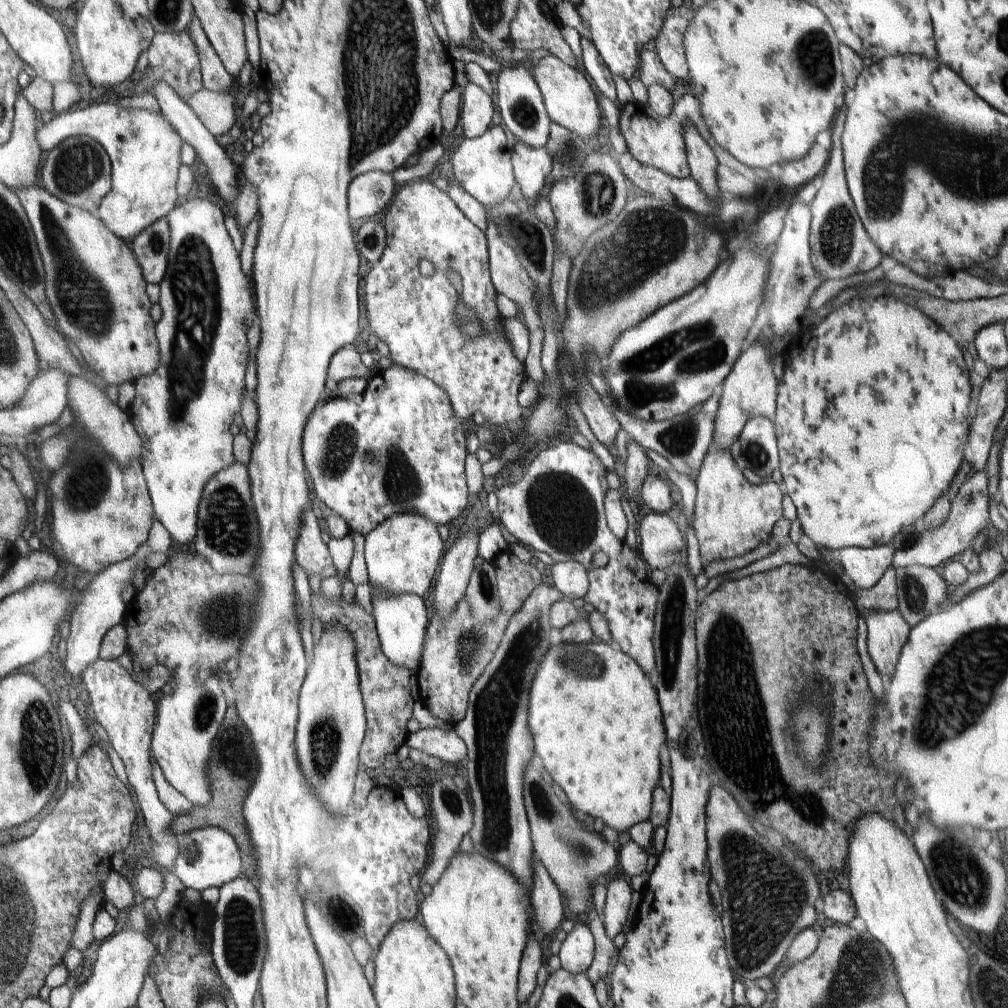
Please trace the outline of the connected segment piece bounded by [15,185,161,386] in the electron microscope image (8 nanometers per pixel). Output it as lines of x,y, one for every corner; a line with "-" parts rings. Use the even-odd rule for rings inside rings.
38,185
17,189
15,193
24,212
26,212
27,217
29,218
33,233
35,234
37,247
41,259
43,260
43,267
45,270
45,295
47,296
47,301
55,316
57,326
60,328
59,332
66,339
71,339
72,344
74,344
81,352
84,363
88,364
94,373
100,375
107,385
114,384
114,386
120,386
120,384
124,384
124,382
134,384
138,379
150,376
153,372
156,372
158,365
161,363
159,342
155,335
156,323
150,314
150,307
152,304
145,291
147,282
143,277
142,269
136,260
130,242
122,240
111,230
108,230
106,225
96,215
58,200
58,198
52,196
52,193
49,193
45,188
38,187

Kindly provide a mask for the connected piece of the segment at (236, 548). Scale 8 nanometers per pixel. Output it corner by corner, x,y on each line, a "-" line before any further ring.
236,460
212,476
203,488
197,510
197,533
192,546
221,575
252,576
253,567
261,555
258,519
250,492
248,471

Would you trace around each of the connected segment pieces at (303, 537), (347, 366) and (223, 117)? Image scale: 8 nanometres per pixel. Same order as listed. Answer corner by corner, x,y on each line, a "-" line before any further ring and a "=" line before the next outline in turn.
311,506
301,516
301,527
296,537
294,552
295,562
305,570
308,576
319,574
323,579
337,575
329,548
322,541
320,524
=
350,346
342,347
330,362
328,376
334,382
342,382
346,379
366,379
370,380
370,368
365,367
360,361
360,354
=
204,88
189,96
186,104
196,113
204,126
215,136
226,134
236,122
234,112
237,96
217,93

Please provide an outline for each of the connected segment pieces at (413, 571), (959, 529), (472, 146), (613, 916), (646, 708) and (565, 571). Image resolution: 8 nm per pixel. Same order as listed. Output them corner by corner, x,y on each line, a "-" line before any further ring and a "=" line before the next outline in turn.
416,511
401,512
384,520
365,536
365,563
370,587
391,593
424,596
444,555
436,525
=
987,468
974,472
972,476
962,483
958,496
951,502
951,509
945,523
938,529
926,529
923,519
920,518
910,526
902,528
890,545
894,547
893,564
897,569
910,565
920,565
933,569
940,569
956,554
962,554
964,550
971,548
974,539
982,531
985,531
989,520
989,480
=
497,124
488,129
481,137
465,138
452,155
452,180
472,198
475,198
485,207
500,204
508,195
515,183
513,166
511,163
512,138
505,127
=
612,878
607,886
605,905
603,906
603,925
606,934
614,940
616,936
624,935
624,924
630,908
633,890
624,879
=
602,641
577,645
560,642
552,645
544,655
530,687
527,721
535,742
536,763
538,766
546,768
548,774
551,774
553,782
556,782
564,790
572,809
582,810
595,819
603,820
611,829
618,832
626,832
635,824
649,820
653,799
652,791
660,780
660,748
662,748
664,741
666,742
667,734
655,686
636,660
=
576,561
554,563
550,576
566,599
584,598
589,591
589,576
583,564

